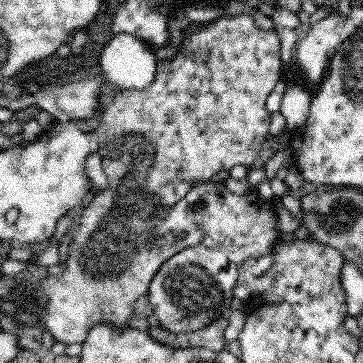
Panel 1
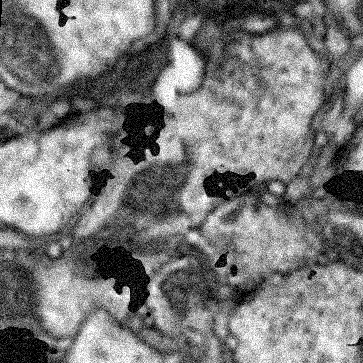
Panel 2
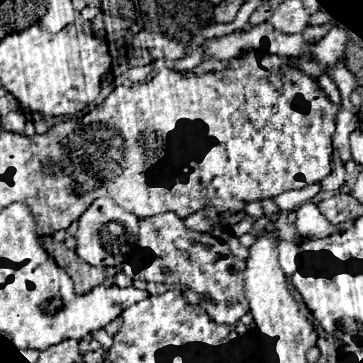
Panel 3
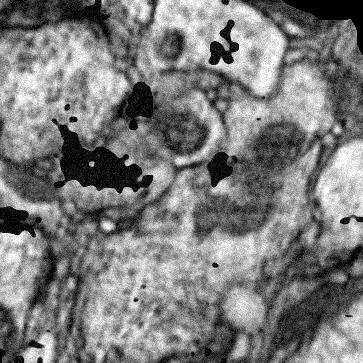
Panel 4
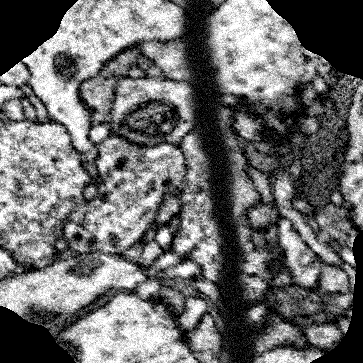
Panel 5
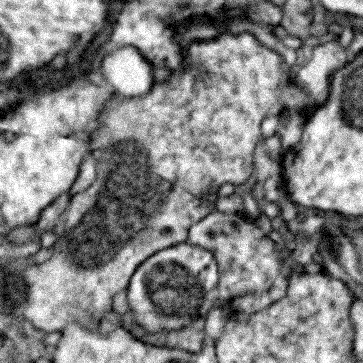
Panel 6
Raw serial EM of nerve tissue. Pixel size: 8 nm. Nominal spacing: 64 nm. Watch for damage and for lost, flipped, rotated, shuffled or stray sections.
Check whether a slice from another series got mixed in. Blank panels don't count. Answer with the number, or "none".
none

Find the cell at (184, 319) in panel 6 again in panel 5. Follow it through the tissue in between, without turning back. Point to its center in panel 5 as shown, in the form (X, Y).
(155, 110)

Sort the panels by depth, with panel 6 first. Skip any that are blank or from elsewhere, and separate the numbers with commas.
6, 1, 2, 4, 5, 3

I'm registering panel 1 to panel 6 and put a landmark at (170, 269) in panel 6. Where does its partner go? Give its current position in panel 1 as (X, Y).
(189, 271)

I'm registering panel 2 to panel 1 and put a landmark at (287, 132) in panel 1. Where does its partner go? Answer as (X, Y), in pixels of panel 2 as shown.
(328, 153)

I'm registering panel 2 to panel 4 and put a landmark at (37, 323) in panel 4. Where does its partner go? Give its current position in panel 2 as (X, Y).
(362, 104)

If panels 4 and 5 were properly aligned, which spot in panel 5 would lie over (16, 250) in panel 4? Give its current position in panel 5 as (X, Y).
(123, 321)

